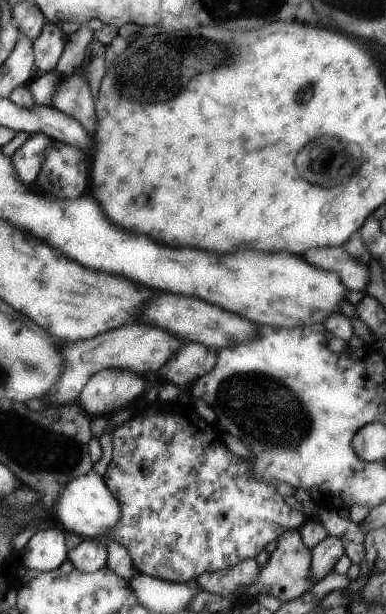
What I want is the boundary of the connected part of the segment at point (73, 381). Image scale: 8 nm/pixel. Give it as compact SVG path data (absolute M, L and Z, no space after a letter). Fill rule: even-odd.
M135 323L127 327L119 327L115 331L106 331L93 339L67 342L63 345L63 363L67 363L63 373L59 375L58 382L51 387L49 397L53 403L61 405L77 402L78 395L85 389L86 383L98 371L107 368L128 369L136 374L157 373L171 358L177 354L183 345L178 336L171 335L162 327L147 323Z

